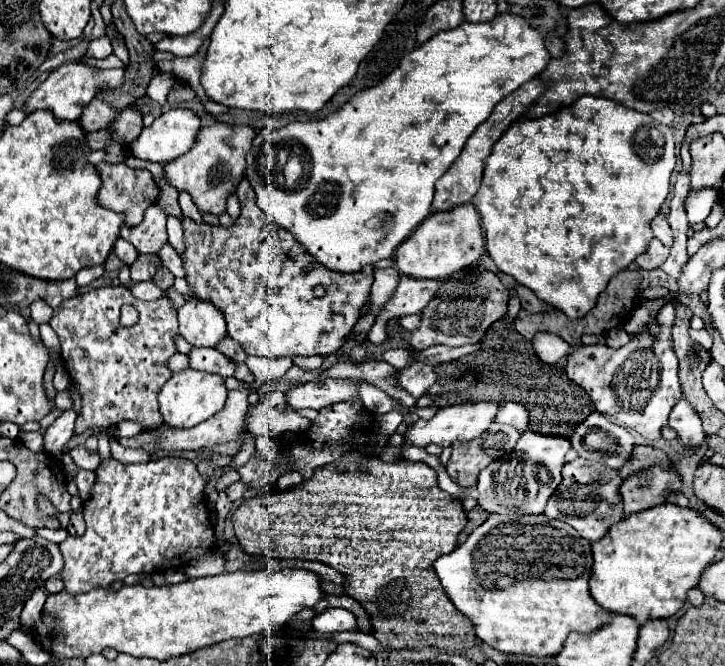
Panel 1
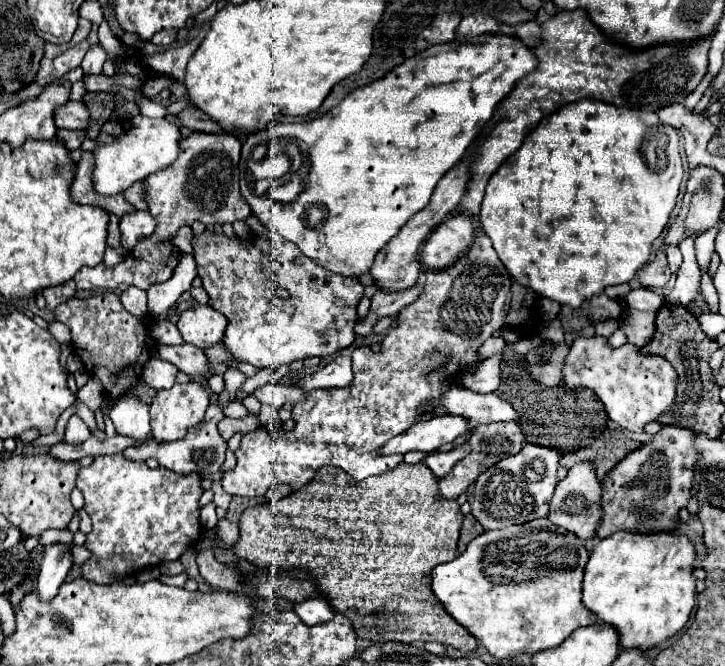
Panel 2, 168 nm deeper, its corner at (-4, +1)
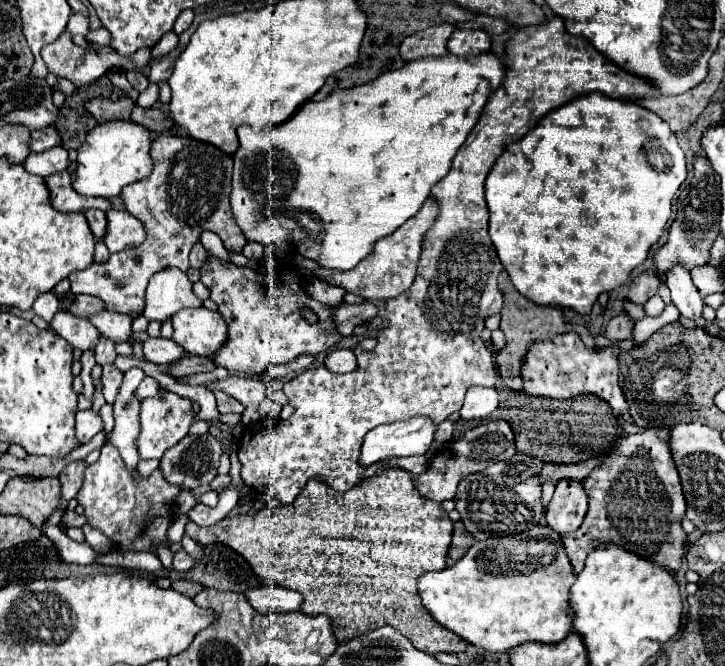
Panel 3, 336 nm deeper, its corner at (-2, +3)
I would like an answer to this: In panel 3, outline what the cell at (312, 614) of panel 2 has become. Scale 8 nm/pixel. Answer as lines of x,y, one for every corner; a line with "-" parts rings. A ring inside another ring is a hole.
259,585
259,587
245,591
245,599
259,613
299,611
303,603
303,597
297,591
283,589
283,587
271,587
271,585

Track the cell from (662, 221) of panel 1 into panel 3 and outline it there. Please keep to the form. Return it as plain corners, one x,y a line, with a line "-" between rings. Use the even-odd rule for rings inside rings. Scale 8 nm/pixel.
675,265
667,273
667,287
671,289
671,301
679,309
679,313
687,319
699,319
703,311
703,299
695,289
691,275
681,267

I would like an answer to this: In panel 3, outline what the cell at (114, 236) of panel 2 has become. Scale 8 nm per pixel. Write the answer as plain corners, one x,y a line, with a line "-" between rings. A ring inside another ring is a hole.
87,209
87,211
83,211
83,215
87,217
89,227
91,227
95,239
101,241
103,235
105,235
105,225
107,225
107,221
105,221
105,211
99,211
99,209

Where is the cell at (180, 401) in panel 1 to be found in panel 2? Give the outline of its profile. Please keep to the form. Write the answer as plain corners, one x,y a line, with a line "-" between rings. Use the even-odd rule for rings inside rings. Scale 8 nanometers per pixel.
189,381
189,383
175,383
171,389
163,389
157,393
157,397
151,403
151,433
157,439
157,443
165,441
177,441
189,433
195,425
199,425
205,417
209,401
209,389
201,383

